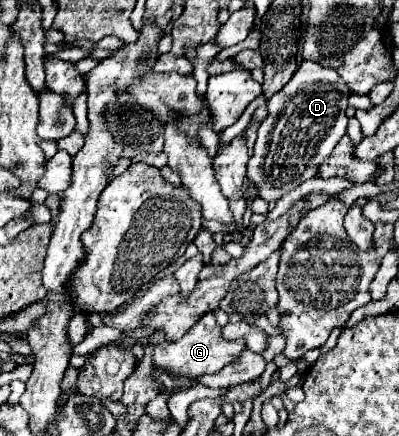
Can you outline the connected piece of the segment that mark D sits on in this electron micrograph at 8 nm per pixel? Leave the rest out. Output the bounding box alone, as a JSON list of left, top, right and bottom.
[247,59,349,203]

